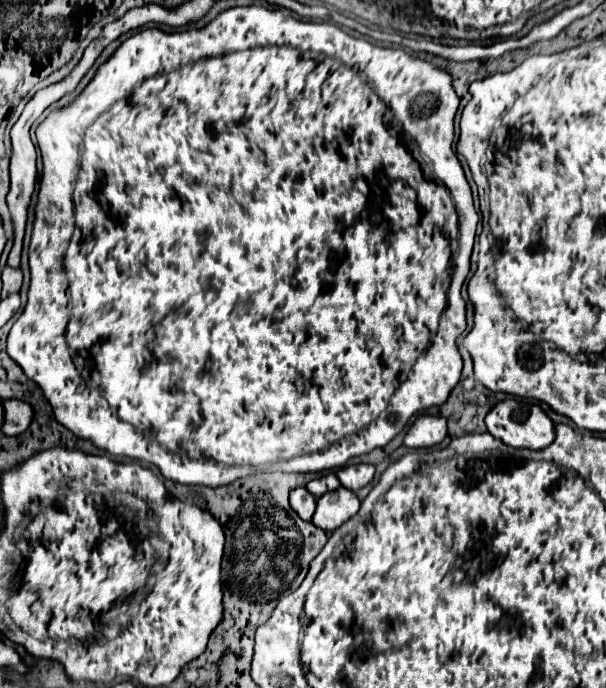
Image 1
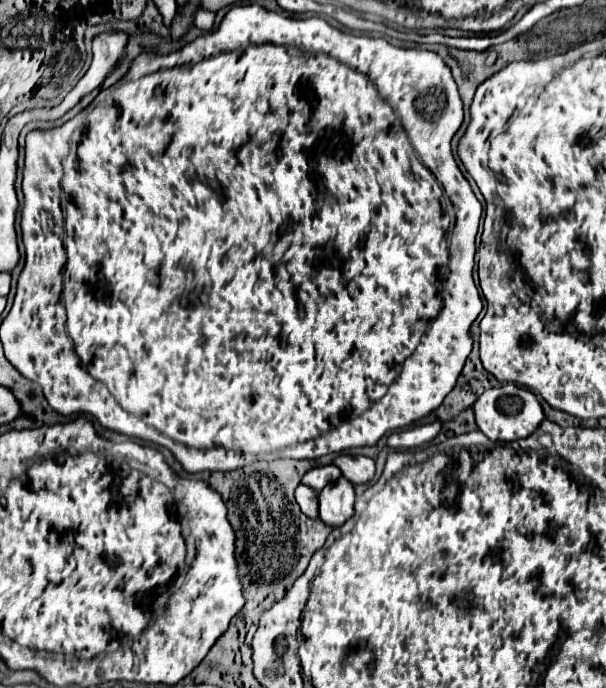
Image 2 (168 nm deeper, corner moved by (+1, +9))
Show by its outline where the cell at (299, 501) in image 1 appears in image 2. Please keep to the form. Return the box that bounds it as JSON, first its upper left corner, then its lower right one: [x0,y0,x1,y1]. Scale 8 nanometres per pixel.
[295,485,319,519]

